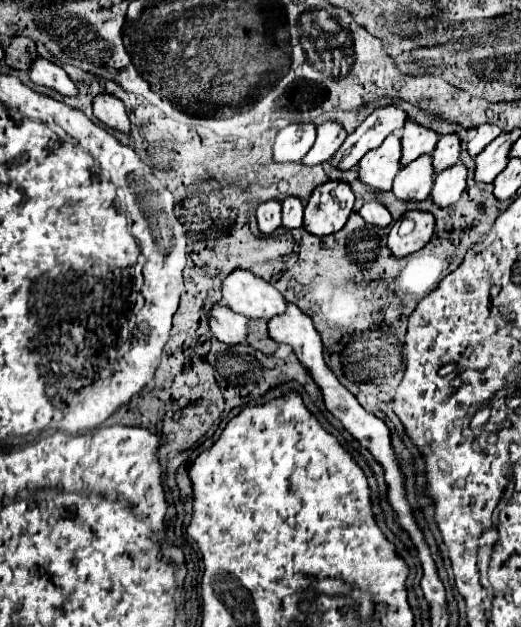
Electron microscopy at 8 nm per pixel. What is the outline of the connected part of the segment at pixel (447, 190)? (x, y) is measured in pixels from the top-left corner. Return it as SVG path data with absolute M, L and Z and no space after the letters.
M456 163L454 167L442 171L436 175L434 187L432 187L432 201L438 207L450 207L452 203L456 203L462 195L462 191L466 189L466 167L462 163Z

